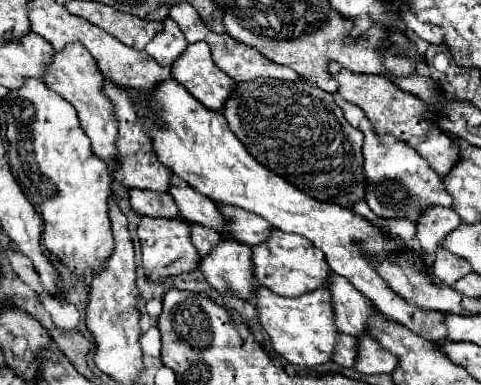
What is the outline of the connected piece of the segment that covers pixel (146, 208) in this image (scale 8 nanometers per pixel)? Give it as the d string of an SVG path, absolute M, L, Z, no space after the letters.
M133 188L129 202L139 216L161 216L161 218L179 216L179 208L173 196L167 192L151 192L151 190Z

